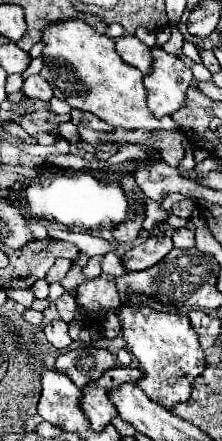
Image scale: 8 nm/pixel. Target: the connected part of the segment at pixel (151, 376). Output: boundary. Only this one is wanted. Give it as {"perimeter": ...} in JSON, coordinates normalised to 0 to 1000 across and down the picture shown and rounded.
{"perimeter":[[[550,692],[541,723],[550,723],[550,760],[577,778],[577,796],[631,819],[640,841],[658,846],[658,855],[622,864],[640,887],[694,914],[721,914],[748,927],[784,923],[811,909],[847,909],[874,859],[928,832],[919,791],[901,787],[892,760],[856,741],[847,719],[712,710],[667,696]]]}

